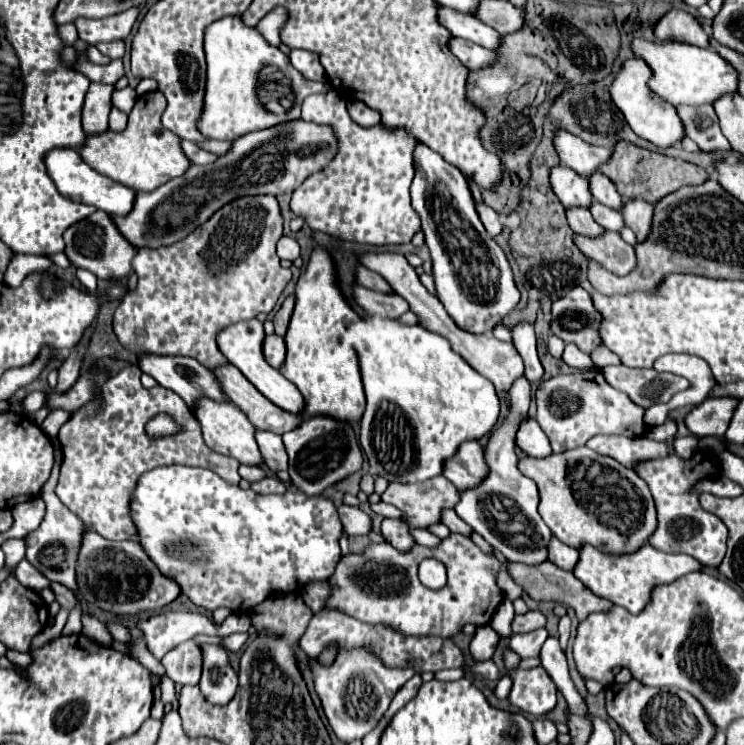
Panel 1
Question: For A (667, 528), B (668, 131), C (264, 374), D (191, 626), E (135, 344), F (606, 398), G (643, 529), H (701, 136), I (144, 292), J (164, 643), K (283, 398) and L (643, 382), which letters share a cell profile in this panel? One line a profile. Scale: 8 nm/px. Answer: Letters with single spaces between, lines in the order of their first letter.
A
B
C K
D J
E I
F
G
H
L

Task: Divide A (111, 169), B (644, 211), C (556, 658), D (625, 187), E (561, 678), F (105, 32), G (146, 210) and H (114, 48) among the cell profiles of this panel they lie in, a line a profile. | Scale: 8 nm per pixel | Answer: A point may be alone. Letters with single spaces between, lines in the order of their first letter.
A
B
C E
D
F
G
H

